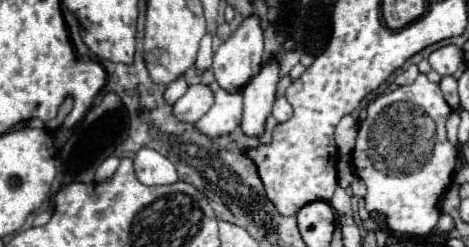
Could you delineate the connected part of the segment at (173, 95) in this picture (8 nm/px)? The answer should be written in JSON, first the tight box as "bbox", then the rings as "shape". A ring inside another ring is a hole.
{"bbox":[165,78,187,104],"shape":[[[183,78],[171,82],[171,84],[165,88],[165,100],[167,100],[167,104],[175,104],[185,92],[187,92],[187,84],[185,84]]]}

